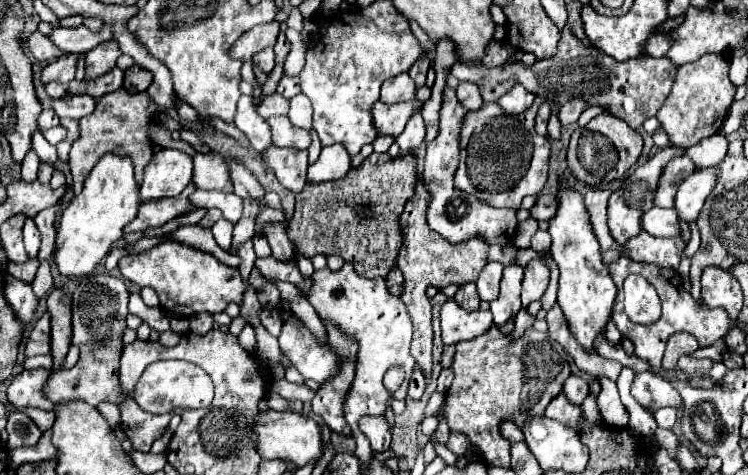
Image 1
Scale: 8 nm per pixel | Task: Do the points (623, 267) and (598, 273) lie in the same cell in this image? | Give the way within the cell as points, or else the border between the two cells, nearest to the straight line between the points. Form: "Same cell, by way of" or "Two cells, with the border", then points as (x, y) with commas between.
Two cells, with the border (607, 266), (608, 272), (610, 273), (610, 276), (612, 277), (614, 284), (617, 286)

